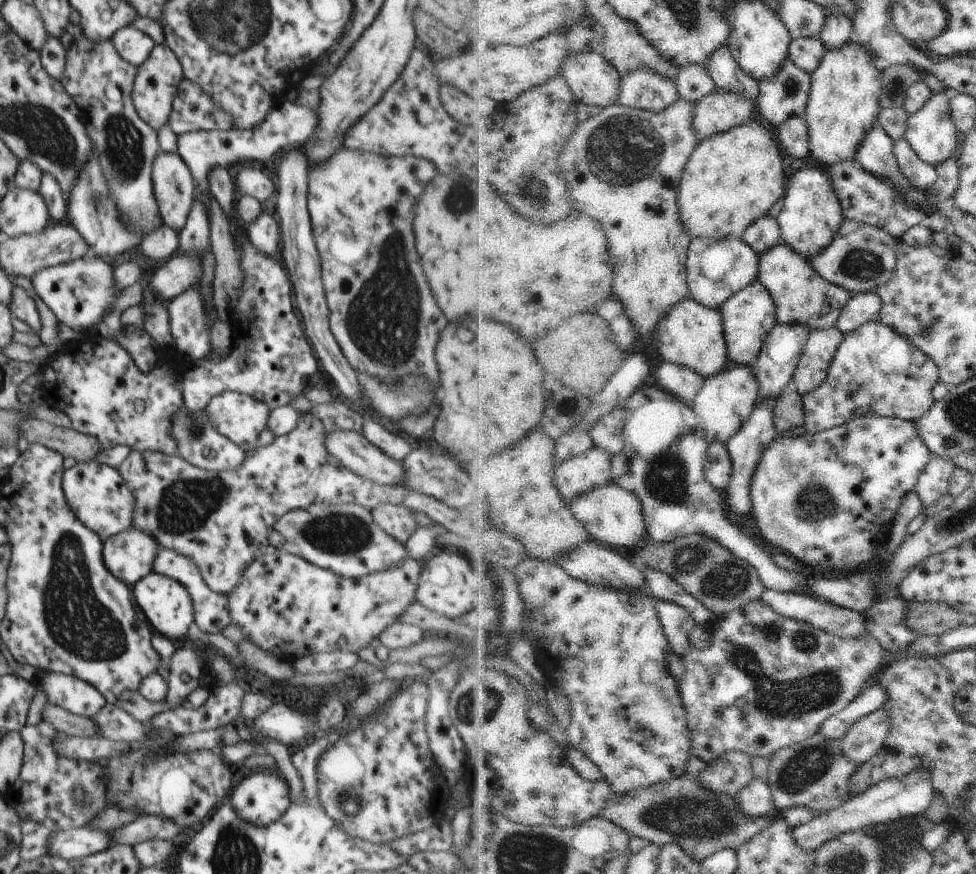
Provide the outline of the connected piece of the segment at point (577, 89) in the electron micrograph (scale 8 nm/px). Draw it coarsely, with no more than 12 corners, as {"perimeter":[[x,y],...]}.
{"perimeter":[[601,51],[562,67],[577,99],[618,105],[623,74]]}

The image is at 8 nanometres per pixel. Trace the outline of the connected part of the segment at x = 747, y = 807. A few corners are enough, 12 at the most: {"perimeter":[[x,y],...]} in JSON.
{"perimeter":[[755,778],[738,796],[751,819],[773,817],[772,785]]}

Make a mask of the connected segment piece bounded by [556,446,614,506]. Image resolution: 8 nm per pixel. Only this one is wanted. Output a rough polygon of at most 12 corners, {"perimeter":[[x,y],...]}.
{"perimeter":[[595,446],[557,468],[556,484],[571,506],[612,483],[609,452]]}

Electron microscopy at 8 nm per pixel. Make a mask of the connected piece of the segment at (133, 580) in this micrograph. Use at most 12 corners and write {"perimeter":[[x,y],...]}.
{"perimeter":[[134,528],[103,541],[106,568],[126,584],[153,570],[160,548]]}

